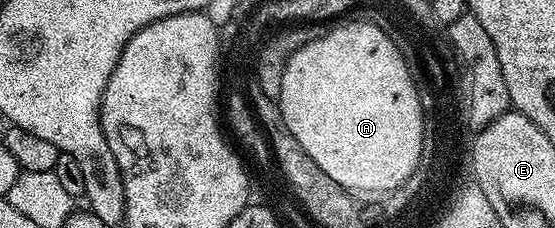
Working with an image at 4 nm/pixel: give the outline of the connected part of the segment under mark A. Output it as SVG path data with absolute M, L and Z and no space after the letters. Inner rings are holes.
M371 21L341 23L292 53L276 102L288 133L312 157L315 168L328 173L336 185L353 193L397 192L424 159L421 99L400 49L384 29Z

